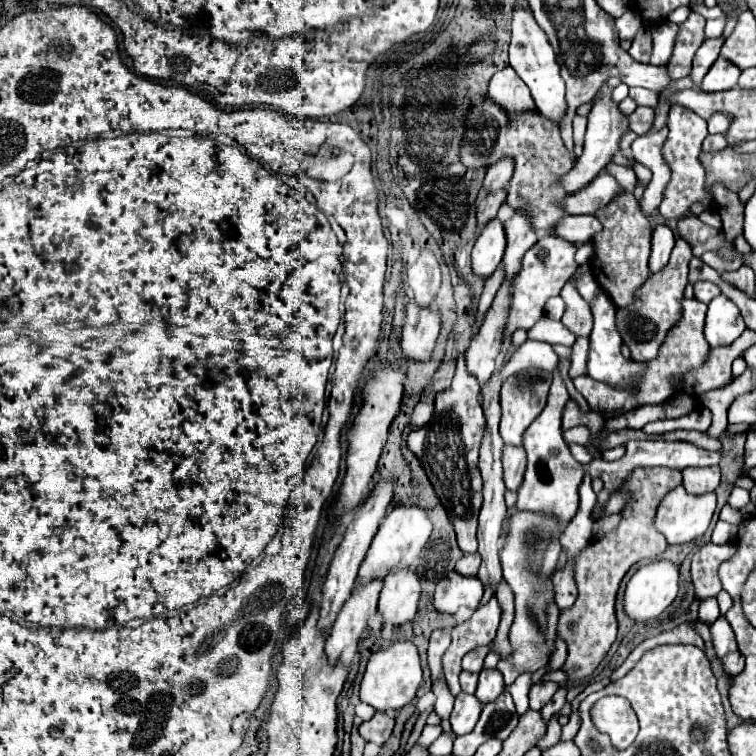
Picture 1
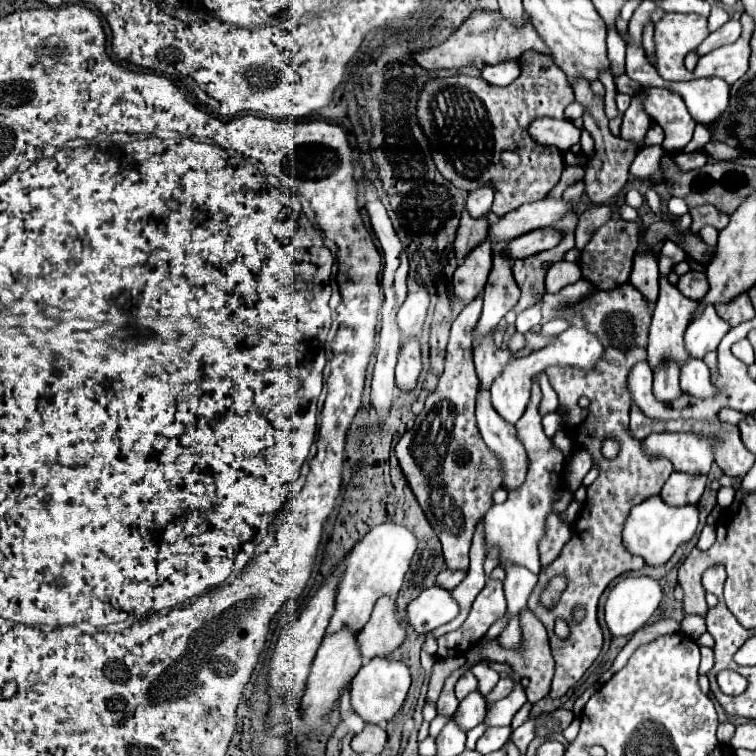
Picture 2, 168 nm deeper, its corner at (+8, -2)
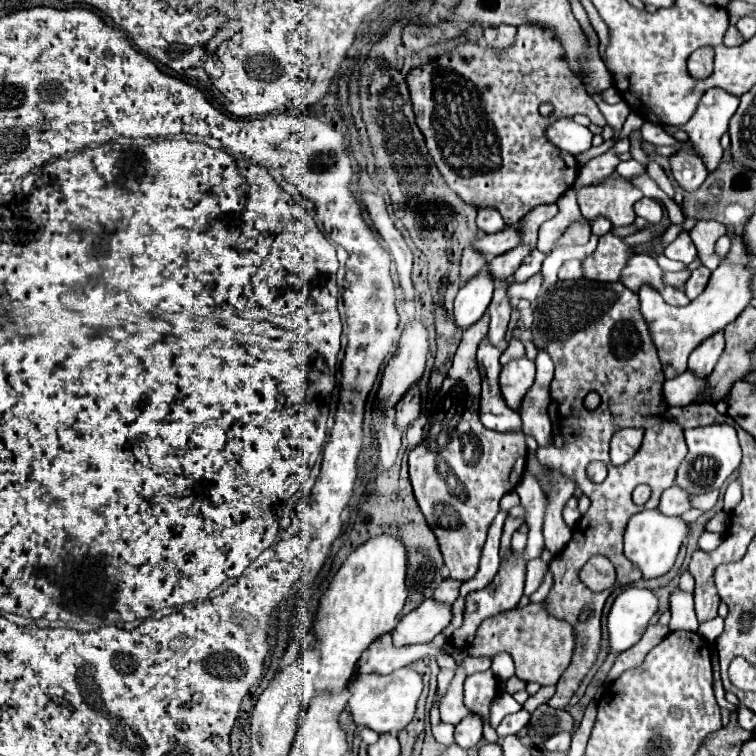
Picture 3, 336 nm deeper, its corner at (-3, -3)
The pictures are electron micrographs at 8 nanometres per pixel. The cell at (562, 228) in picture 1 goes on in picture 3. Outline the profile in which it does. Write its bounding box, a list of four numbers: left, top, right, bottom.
[486,246,532,280]

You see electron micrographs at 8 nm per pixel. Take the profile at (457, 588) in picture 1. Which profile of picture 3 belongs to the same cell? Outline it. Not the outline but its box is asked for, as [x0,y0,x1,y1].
[392,598,452,646]

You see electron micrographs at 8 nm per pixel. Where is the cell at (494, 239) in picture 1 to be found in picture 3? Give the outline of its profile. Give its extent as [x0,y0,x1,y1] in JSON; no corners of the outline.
[454,270,494,330]

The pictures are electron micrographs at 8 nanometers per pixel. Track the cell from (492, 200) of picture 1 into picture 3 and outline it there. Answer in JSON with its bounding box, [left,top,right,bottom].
[460,246,486,284]

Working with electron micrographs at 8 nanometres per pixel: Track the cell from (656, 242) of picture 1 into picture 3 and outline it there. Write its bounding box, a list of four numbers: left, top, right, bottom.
[638,236,752,378]

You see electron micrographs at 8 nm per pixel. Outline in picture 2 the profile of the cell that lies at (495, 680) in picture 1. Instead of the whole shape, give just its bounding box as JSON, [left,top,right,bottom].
[453,691,485,729]

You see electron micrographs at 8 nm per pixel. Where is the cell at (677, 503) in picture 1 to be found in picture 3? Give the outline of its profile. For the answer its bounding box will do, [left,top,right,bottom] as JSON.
[624,510,688,580]

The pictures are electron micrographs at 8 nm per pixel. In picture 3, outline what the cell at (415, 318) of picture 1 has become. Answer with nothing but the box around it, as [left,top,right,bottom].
[396,386,422,428]

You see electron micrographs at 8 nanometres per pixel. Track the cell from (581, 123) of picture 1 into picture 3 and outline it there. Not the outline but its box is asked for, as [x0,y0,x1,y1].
[546,118,592,156]

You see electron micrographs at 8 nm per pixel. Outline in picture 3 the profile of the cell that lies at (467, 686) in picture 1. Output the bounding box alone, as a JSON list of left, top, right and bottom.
[464,670,500,718]

